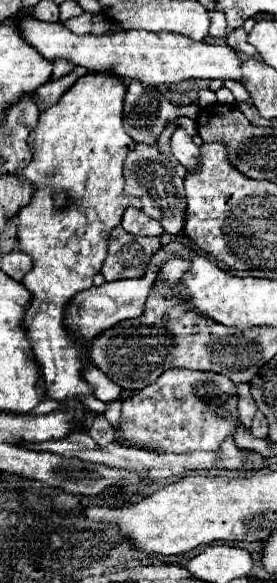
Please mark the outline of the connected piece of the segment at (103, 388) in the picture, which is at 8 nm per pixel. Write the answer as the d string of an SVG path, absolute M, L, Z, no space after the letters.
M92 366L90 370L84 372L84 378L88 380L88 384L94 386L94 396L102 402L110 402L110 400L116 400L122 392L120 386L112 384L112 380L108 380L108 376L104 376L96 366Z

